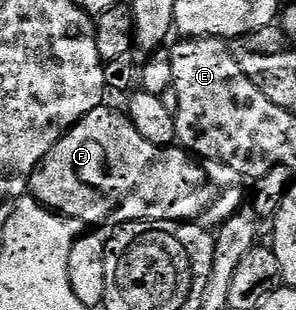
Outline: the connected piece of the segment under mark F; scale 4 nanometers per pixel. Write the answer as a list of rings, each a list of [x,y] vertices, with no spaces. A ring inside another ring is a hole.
[[[101,106],[89,112],[53,146],[48,159],[36,170],[34,196],[44,207],[71,220],[79,220],[84,226],[128,224],[131,220],[196,222],[211,208],[214,189],[208,183],[203,167],[195,162],[183,147],[156,148],[146,142],[138,130],[134,130],[131,120],[123,111],[111,112],[108,106]]]

